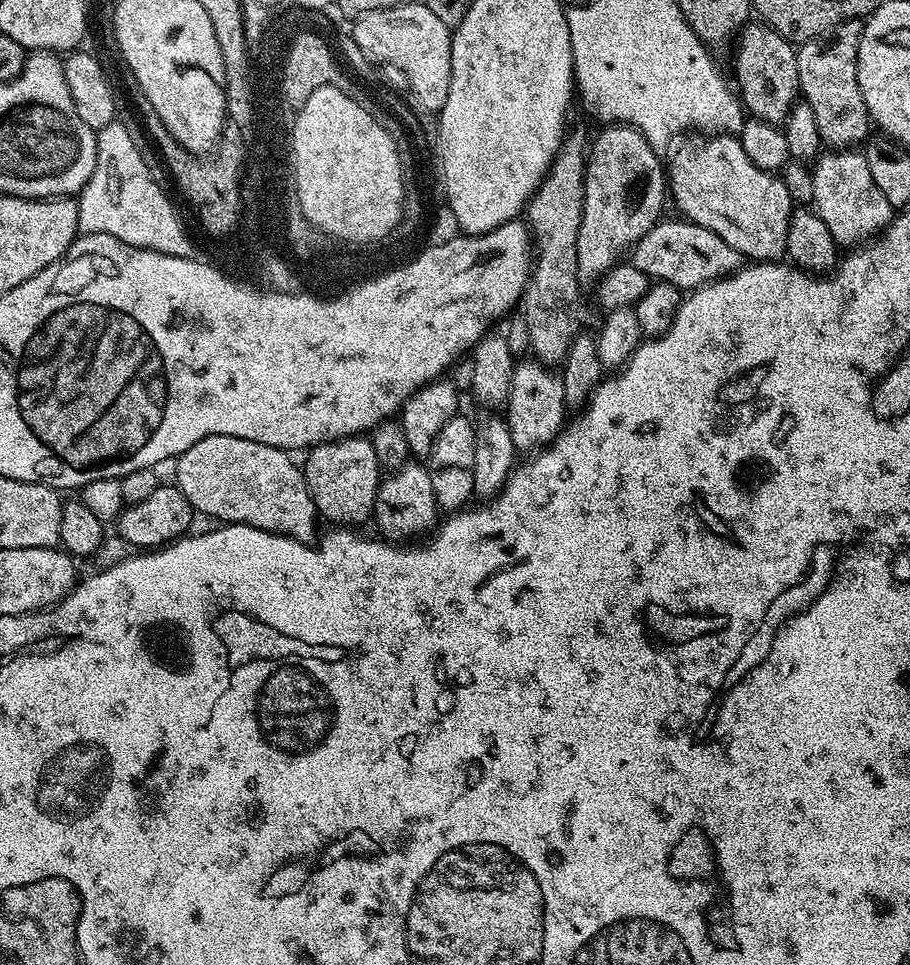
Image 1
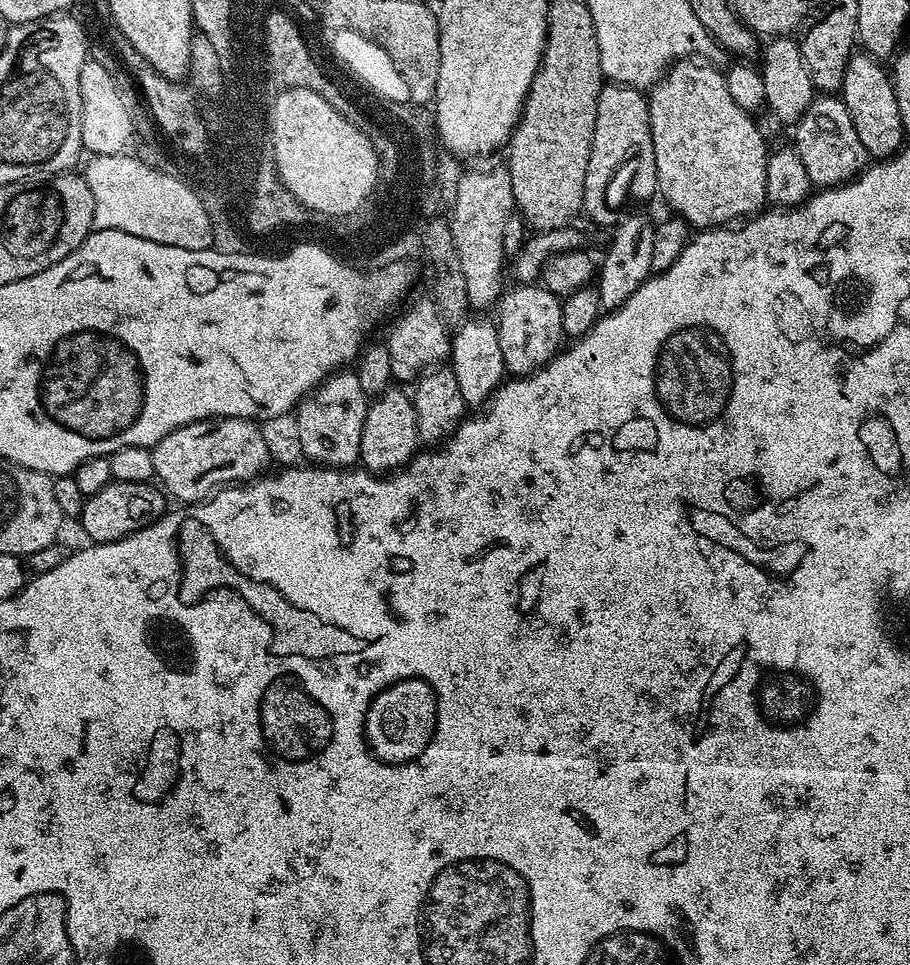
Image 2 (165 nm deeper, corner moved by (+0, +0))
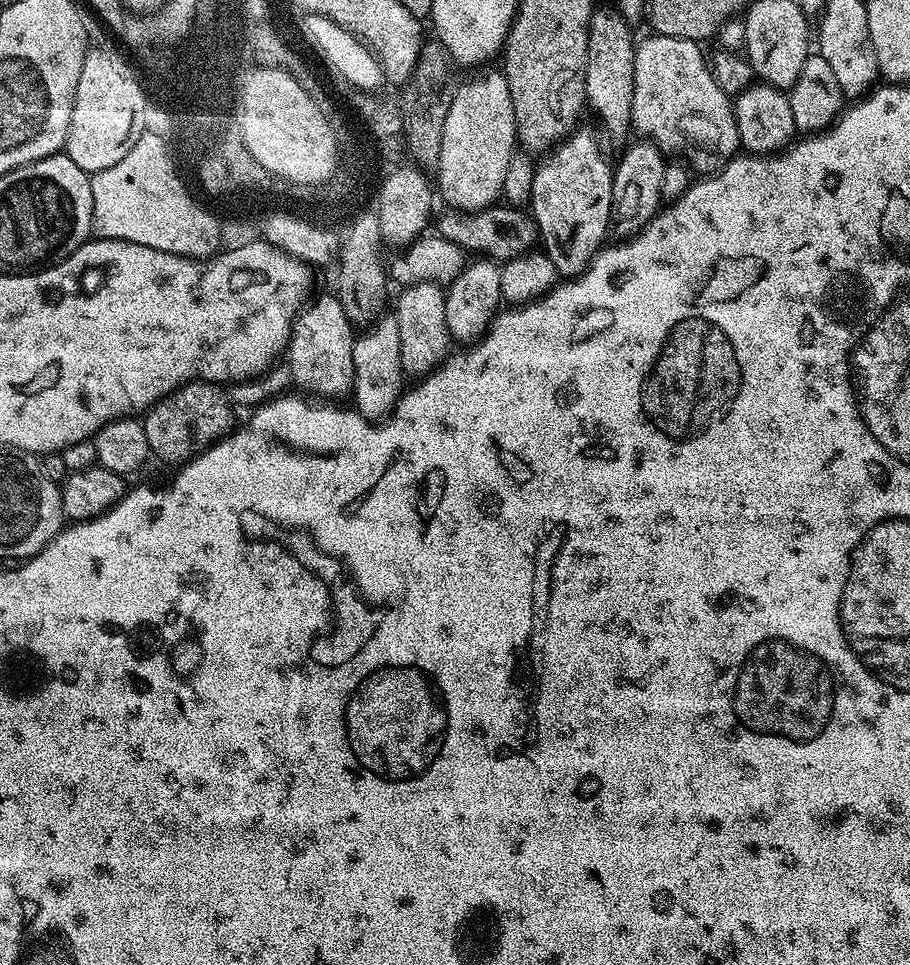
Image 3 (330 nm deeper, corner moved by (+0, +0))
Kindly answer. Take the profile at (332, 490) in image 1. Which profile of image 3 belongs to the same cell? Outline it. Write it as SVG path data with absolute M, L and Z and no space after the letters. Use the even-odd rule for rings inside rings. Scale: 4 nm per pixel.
M335 294L315 296L297 312L292 323L292 339L286 349L288 372L301 393L316 398L347 397L354 382L354 325L346 318L346 310Z

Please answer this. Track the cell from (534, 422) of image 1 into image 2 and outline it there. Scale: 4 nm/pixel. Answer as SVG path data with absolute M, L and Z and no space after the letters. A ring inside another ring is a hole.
M539 283L520 284L503 293L495 309L494 323L498 342L502 346L504 367L513 377L537 372L557 352L565 339L562 330L562 300Z

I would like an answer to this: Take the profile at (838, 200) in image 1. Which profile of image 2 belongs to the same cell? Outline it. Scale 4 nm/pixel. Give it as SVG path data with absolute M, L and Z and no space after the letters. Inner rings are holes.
M836 94L817 95L806 110L806 114L794 125L796 141L794 147L798 158L802 158L802 166L806 166L806 174L810 174L810 182L817 189L834 188L837 184L846 184L859 176L869 163L868 151L858 139L854 130L854 122L850 122L850 114L846 114L844 101Z

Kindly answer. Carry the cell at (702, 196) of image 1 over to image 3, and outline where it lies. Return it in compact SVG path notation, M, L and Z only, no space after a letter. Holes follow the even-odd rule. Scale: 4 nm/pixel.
M648 34L644 41L636 44L636 53L634 54L634 98L630 102L630 114L632 115L632 128L640 131L641 137L653 141L665 154L671 152L688 152L692 148L692 156L696 159L696 164L700 168L711 169L713 167L712 160L720 160L719 162L727 162L741 151L740 139L738 138L738 122L734 118L733 97L726 95L722 90L722 86L718 86L718 82L714 82L714 74L712 73L712 65L709 57L704 56L704 52L699 43L695 40L683 40L682 38L670 38L669 36L657 36Z

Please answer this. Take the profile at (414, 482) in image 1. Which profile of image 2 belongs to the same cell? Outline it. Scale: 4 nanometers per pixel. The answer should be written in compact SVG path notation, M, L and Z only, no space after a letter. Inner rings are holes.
M389 386L382 395L375 397L368 405L366 422L362 426L362 446L360 447L359 463L367 471L373 474L391 474L411 462L413 456L417 455L422 441L418 434L418 414L414 414L411 395L407 391L403 392L403 387Z

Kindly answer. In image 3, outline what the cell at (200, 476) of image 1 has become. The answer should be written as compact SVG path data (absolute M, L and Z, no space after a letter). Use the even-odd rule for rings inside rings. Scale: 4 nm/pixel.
M207 382L180 385L175 392L152 405L143 417L146 442L150 442L152 456L155 459L169 460L175 466L183 465L192 459L197 450L223 440L233 431L232 411L233 405L225 399L217 385Z

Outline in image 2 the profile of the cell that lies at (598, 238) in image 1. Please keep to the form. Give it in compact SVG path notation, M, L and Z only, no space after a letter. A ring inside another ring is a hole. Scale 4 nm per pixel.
M605 83L598 94L598 118L594 118L590 166L586 166L583 215L596 224L615 226L625 215L628 199L648 200L657 192L648 97L638 88Z

